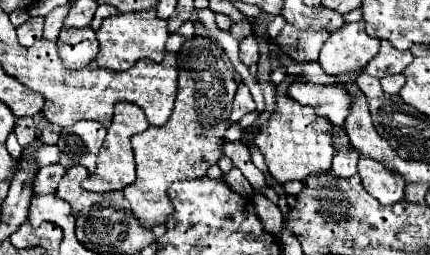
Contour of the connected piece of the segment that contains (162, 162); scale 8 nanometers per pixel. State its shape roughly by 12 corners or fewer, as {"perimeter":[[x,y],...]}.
{"perimeter":[[196,35],[178,51],[166,125],[132,137],[124,189],[144,229],[174,213],[168,187],[220,161],[236,75]]}

